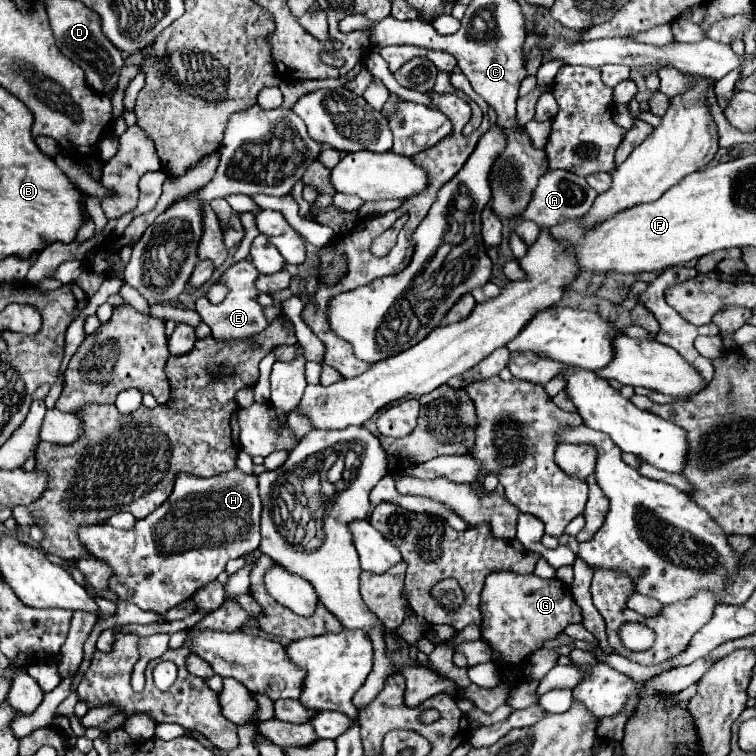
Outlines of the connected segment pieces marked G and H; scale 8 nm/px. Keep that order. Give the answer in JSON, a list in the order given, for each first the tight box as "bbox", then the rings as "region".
[{"bbox":[482,571,582,679],"region":[[[492,571],[482,589],[482,635],[500,655],[500,675],[520,679],[520,665],[542,647],[546,639],[554,639],[568,623],[582,621],[580,609],[572,599],[570,587],[558,579],[542,579],[534,573],[520,575],[514,571]]]},{"bbox":[78,469,262,617],"region":[[[240,469],[220,473],[208,479],[190,473],[178,473],[174,481],[174,491],[164,501],[164,505],[160,505],[148,517],[138,519],[134,529],[120,531],[110,525],[82,525],[78,527],[78,539],[90,555],[112,567],[108,589],[116,593],[118,601],[134,603],[144,611],[154,611],[164,617],[168,609],[190,599],[202,585],[214,581],[224,571],[228,559],[238,559],[258,549],[260,511],[262,509],[256,475],[246,475]]]}]

